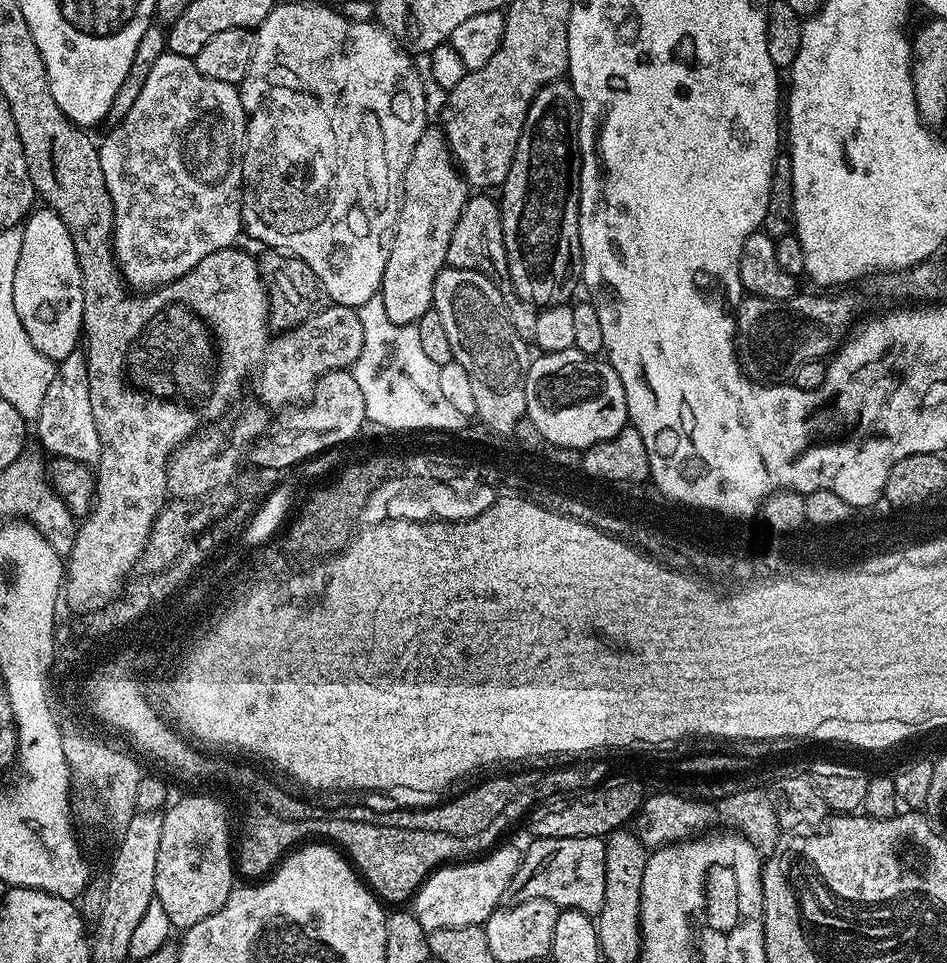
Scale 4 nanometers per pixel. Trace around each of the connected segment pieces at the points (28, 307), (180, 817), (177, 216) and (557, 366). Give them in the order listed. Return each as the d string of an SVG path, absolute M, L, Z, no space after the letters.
M47 206L37 207L22 227L22 254L18 254L18 270L14 270L14 310L18 310L34 350L59 362L77 351L76 343L81 343L84 332L82 270L78 270L74 238L66 230L66 222Z
M215 795L207 800L173 803L163 813L163 818L162 843L158 846L158 866L154 870L155 903L166 910L166 918L170 918L173 929L186 930L202 922L202 918L210 918L210 914L222 910L226 898L230 898L234 887L234 832L228 829L228 812Z
M165 51L158 62L150 70L142 91L138 94L134 106L130 106L130 114L122 118L120 124L111 129L112 133L103 141L99 141L100 161L102 162L102 174L106 174L106 190L110 190L110 202L114 202L114 230L112 231L112 249L116 255L116 264L120 273L124 275L125 284L136 290L155 290L182 278L206 254L214 254L223 248L231 248L242 236L242 206L240 197L244 187L242 178L242 166L244 165L244 133L246 131L246 117L244 107L240 101L240 90L237 85L218 82L214 78L206 78L202 70L198 70L195 59L191 56L179 56L173 52Z
M576 348L540 352L526 374L526 418L552 444L583 450L614 438L629 423L626 394L607 359L587 356Z

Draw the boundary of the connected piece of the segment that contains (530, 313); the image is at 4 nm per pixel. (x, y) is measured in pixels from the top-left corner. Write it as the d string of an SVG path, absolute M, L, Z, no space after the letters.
M488 194L469 195L466 206L454 226L454 234L450 234L450 246L446 252L447 267L461 268L462 270L478 270L498 286L498 290L504 295L504 301L508 307L508 313L512 319L514 330L523 340L534 341L534 330L538 323L537 309L524 301L514 290L514 282L510 278L510 266L506 258L506 246L502 234L502 222L500 221L500 205Z

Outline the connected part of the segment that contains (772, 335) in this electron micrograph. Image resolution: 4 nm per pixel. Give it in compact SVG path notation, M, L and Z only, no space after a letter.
M797 294L788 300L745 295L736 309L734 339L742 371L749 380L761 384L783 384L786 378L795 374L798 366L802 366L802 362L819 360L839 349L853 327L856 300L852 296L836 296L840 294L820 295L824 296Z

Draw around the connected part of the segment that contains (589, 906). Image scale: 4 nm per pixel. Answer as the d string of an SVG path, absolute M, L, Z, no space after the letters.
M587 836L586 838L536 838L533 844L523 849L518 874L510 882L506 890L504 900L508 904L521 904L534 898L546 898L554 902L556 907L563 910L577 908L593 918L599 917L604 911L604 899L606 898L606 850L605 841L599 836Z

